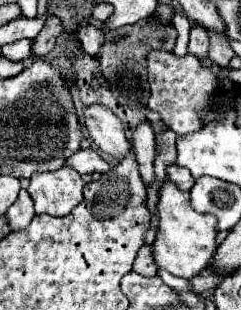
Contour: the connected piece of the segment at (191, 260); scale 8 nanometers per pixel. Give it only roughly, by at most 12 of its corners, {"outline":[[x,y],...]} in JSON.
{"outline":[[174,183],[158,191],[160,269],[194,279],[208,269],[216,217]]}

